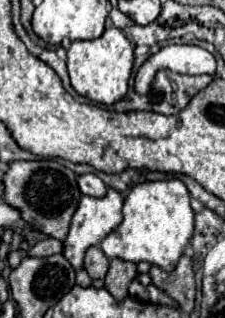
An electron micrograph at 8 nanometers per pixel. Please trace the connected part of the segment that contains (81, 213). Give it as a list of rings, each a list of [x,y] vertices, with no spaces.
[[[108,189],[106,197],[82,197],[72,217],[70,233],[64,239],[64,257],[76,271],[84,267],[84,253],[92,245],[100,245],[102,239],[112,233],[122,221],[122,195]]]

